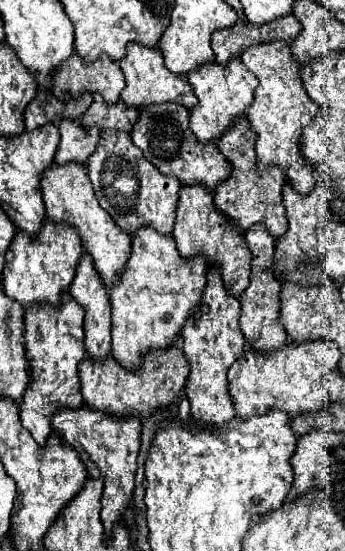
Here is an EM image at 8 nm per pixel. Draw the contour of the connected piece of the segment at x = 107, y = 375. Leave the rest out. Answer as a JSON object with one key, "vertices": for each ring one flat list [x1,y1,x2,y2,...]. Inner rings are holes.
{"vertices":[[173,343,167,349,151,349,149,353,145,353,141,367,135,371,121,367,113,355,107,355,105,359,85,357,79,365,79,373,81,373,81,393,89,407,107,411,117,417,133,415,145,419,157,407,167,407,177,401,177,395,185,387,185,379,189,375,189,363,187,357,183,355,181,345]]}

